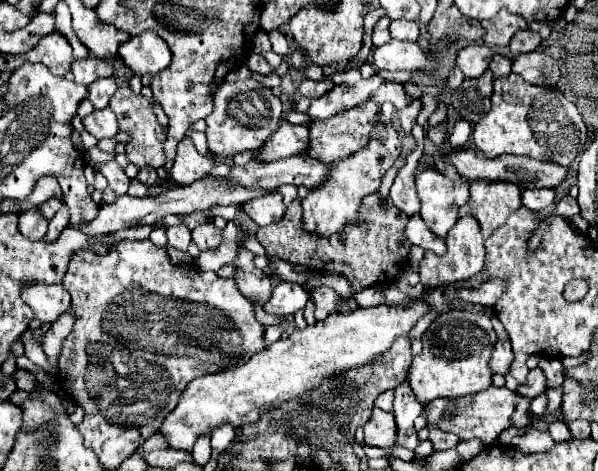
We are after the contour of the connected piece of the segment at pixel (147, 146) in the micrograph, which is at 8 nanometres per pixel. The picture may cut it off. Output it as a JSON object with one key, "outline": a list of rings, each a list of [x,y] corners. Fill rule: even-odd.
{"outline":[[[125,83],[125,85],[117,87],[115,95],[109,101],[109,107],[117,115],[119,129],[131,135],[131,141],[127,143],[127,159],[129,159],[129,163],[137,165],[139,169],[145,167],[145,165],[151,165],[155,169],[161,167],[165,163],[163,145],[165,145],[165,139],[167,139],[167,127],[157,121],[153,101],[147,99],[143,93],[133,93],[131,87]]]}

